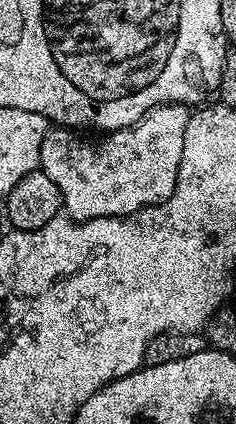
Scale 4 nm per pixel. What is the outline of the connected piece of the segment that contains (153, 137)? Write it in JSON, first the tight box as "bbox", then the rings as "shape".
{"bbox":[39,105,190,222],"shape":[[[157,105],[156,108],[151,109],[144,118],[140,121],[135,121],[130,127],[125,129],[113,129],[105,132],[97,141],[87,141],[87,136],[81,135],[79,132],[73,131],[68,127],[56,127],[45,132],[42,143],[40,144],[40,164],[39,168],[44,170],[46,175],[50,175],[50,179],[54,179],[54,183],[58,187],[58,191],[64,197],[63,208],[66,213],[69,213],[69,218],[75,219],[77,222],[89,221],[95,217],[118,217],[121,218],[127,214],[135,213],[137,209],[143,209],[145,205],[158,205],[161,201],[165,201],[170,196],[173,190],[176,189],[176,179],[178,171],[180,170],[180,159],[182,157],[182,143],[186,135],[186,127],[188,126],[188,118],[190,116],[190,109],[187,105]]]}

